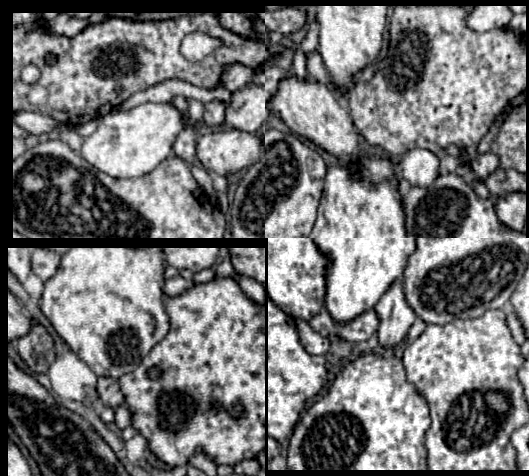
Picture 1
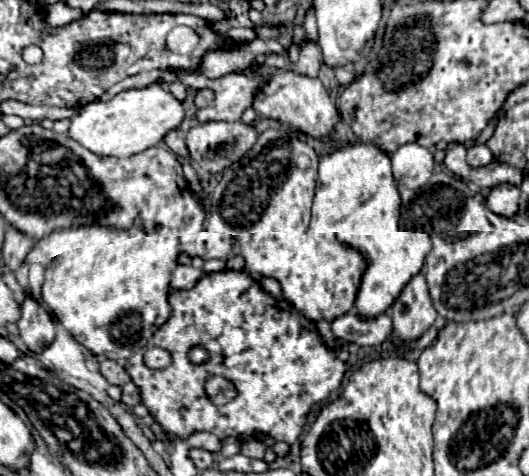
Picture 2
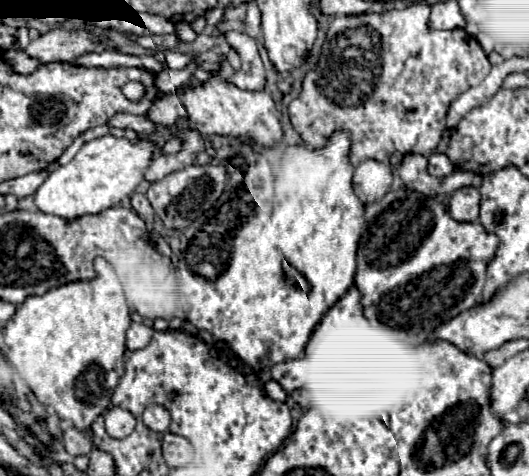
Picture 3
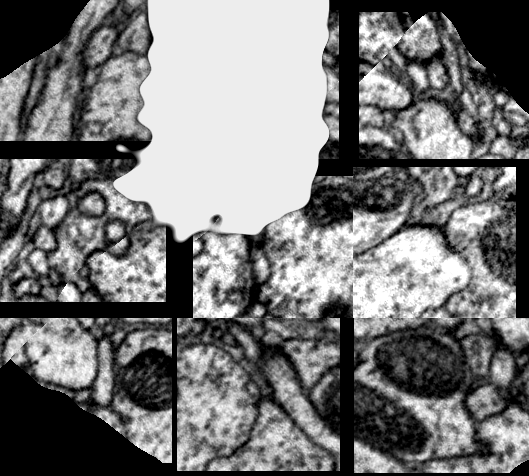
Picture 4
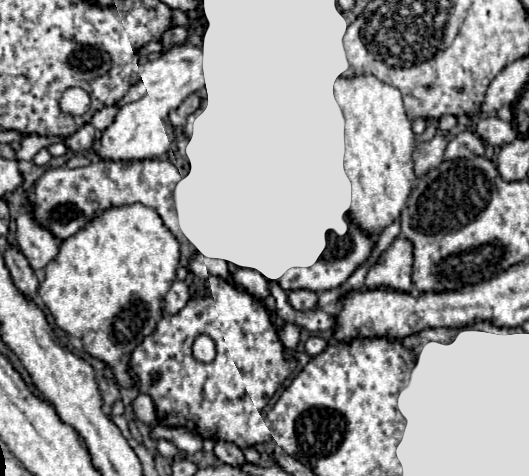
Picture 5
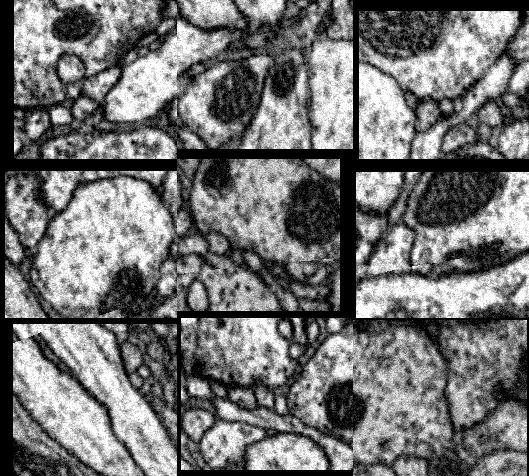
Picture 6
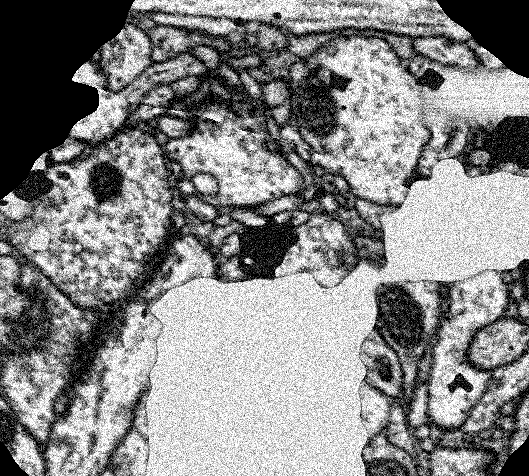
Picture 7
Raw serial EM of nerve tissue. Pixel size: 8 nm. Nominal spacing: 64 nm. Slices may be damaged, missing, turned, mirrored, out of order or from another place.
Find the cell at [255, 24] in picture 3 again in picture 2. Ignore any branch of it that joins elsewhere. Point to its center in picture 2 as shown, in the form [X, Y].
[310, 21]

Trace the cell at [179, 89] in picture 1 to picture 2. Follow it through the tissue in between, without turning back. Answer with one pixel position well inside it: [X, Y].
[138, 81]

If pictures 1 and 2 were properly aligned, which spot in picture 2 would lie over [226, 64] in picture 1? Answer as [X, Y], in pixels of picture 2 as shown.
[212, 58]

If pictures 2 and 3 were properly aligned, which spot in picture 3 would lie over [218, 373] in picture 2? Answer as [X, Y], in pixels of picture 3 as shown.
[177, 434]

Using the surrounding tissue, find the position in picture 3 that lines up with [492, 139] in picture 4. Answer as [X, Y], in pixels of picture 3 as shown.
[228, 53]

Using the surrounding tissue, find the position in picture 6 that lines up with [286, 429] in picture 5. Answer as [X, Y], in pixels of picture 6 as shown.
[315, 403]

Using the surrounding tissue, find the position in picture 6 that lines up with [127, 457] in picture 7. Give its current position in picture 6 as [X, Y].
[522, 235]

